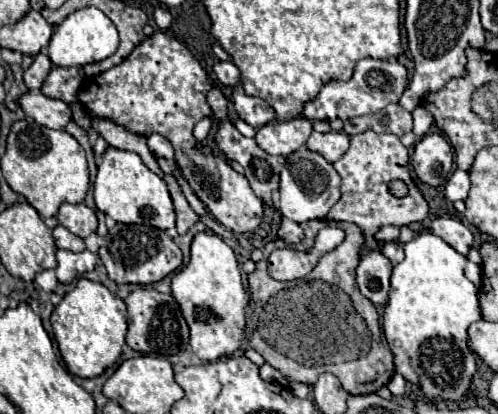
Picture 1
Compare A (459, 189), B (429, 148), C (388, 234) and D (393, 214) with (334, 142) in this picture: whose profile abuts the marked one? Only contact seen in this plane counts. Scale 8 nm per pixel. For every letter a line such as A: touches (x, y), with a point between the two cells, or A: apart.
A: apart
B: apart
C: apart
D: touches (345, 152)

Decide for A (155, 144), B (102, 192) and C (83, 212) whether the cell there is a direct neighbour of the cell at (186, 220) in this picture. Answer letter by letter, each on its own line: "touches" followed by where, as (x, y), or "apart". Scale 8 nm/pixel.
A: touches (165, 159)
B: touches (168, 192)
C: apart

